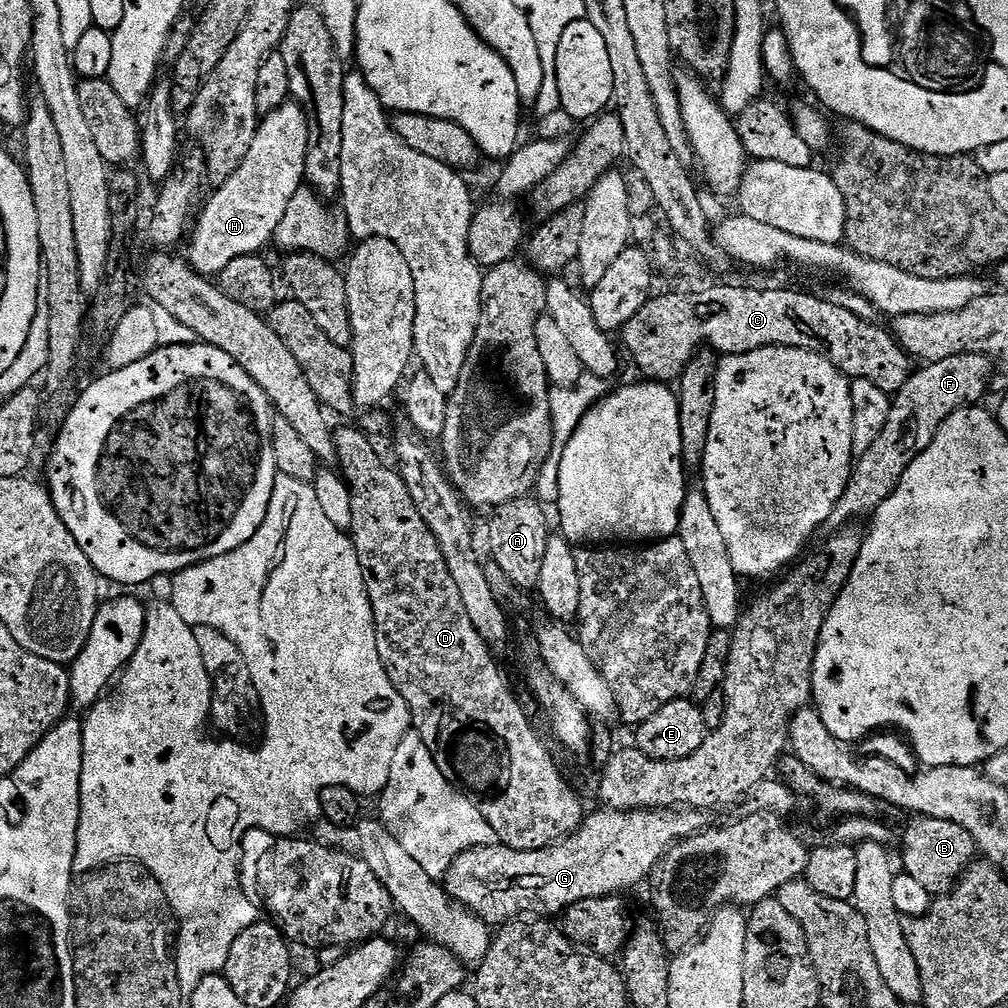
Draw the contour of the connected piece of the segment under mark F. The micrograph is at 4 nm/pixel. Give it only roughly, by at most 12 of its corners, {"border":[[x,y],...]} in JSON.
{"border":[[991,356],[925,363],[892,396],[823,531],[868,518],[950,414],[979,405]]}

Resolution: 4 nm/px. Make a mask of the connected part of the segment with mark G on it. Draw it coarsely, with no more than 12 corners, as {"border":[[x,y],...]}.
{"border":[[589,811],[549,848],[464,852],[444,889],[489,926],[624,894],[686,832]]}

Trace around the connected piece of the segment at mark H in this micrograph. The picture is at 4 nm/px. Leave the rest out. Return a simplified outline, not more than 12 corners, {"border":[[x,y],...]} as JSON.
{"border":[[301,104],[259,121],[186,259],[219,277],[273,243],[305,183]]}

